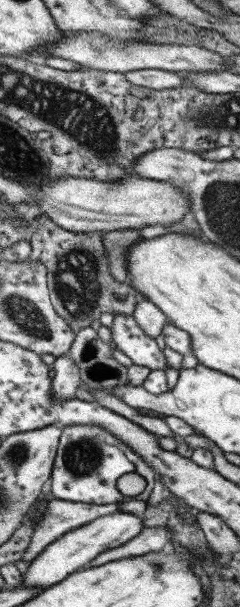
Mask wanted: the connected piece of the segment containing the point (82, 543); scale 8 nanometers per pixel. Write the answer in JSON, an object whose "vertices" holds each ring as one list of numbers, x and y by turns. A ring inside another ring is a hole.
{"vertices":[[117,511,117,513,111,513,111,515,97,517,91,523,85,523,85,525,81,525,81,527,77,527,77,529,61,535,53,543,49,543,31,561,27,573,23,575,23,583,19,587,29,587,29,589,45,591,51,585,63,581,67,575,75,573,75,569,81,569,83,565,87,565,89,561,93,561,97,555,129,543,133,537,137,537,137,533,141,533,141,529,143,529,143,517,137,517,137,515,131,515,131,513]]}

